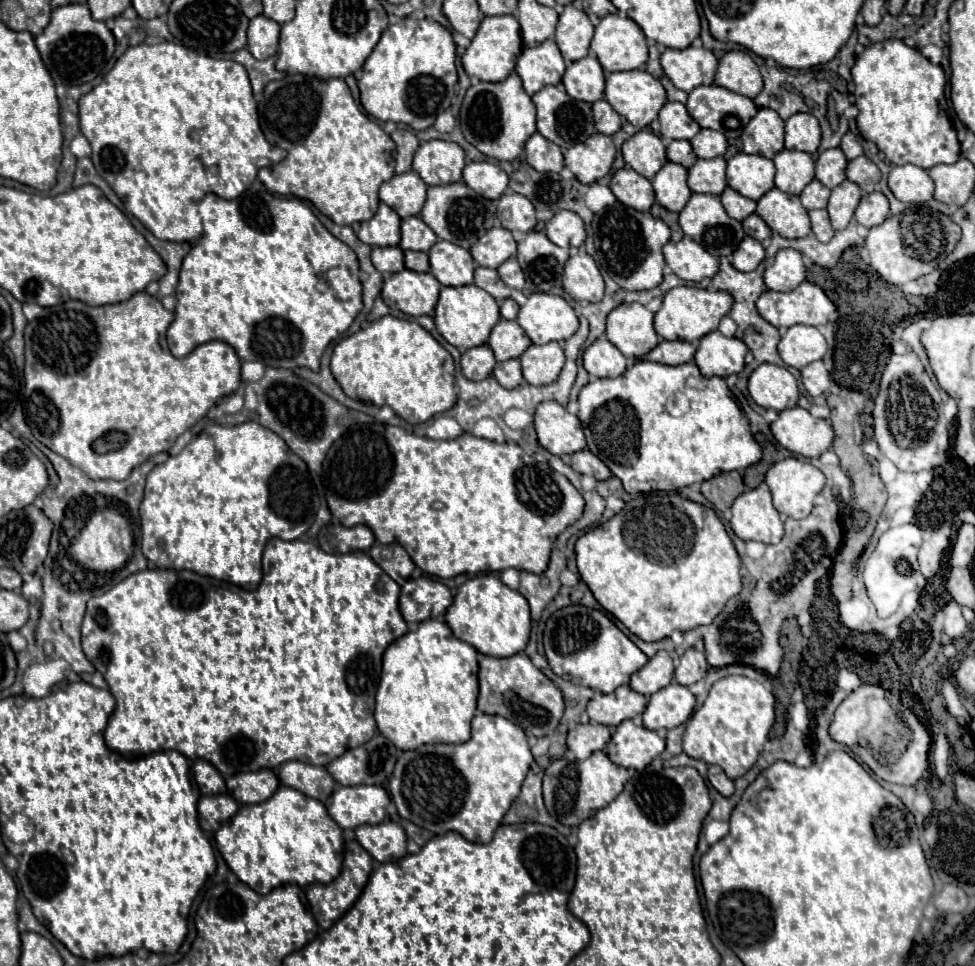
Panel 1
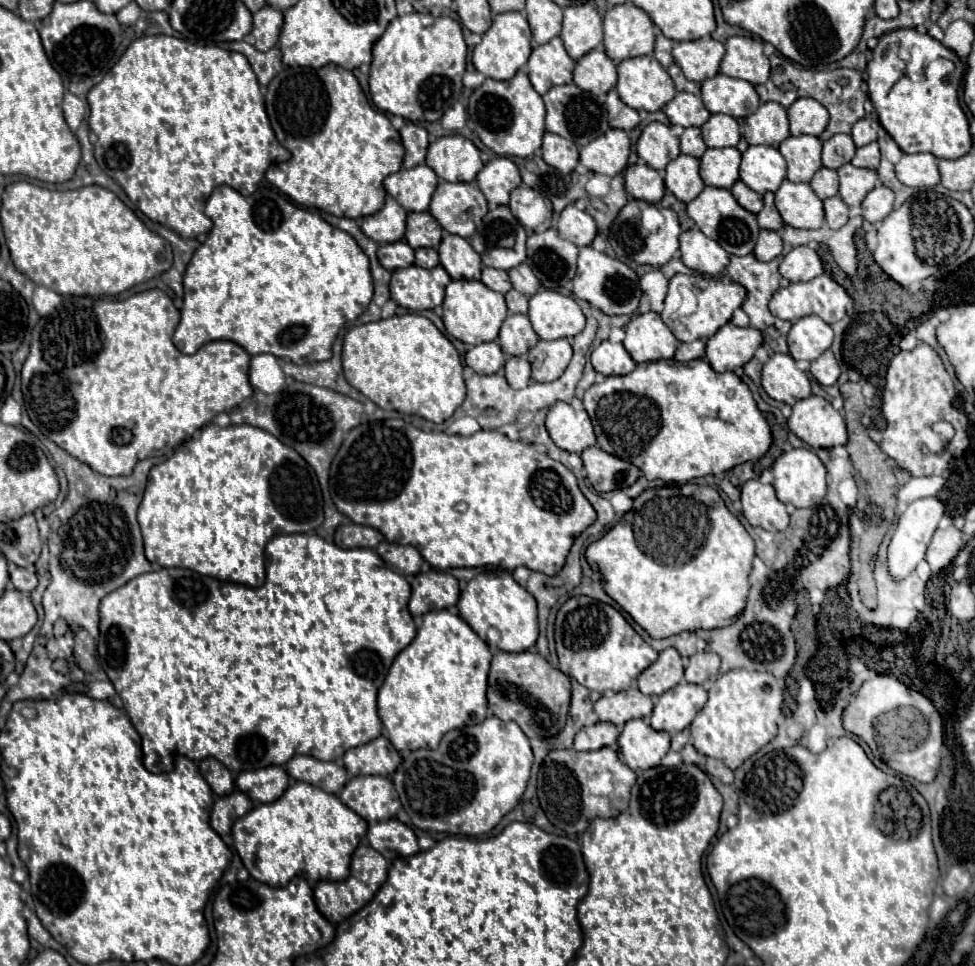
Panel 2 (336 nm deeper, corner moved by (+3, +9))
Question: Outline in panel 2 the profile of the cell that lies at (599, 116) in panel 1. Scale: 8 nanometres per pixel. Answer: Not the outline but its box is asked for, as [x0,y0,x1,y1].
[607,89,639,131]

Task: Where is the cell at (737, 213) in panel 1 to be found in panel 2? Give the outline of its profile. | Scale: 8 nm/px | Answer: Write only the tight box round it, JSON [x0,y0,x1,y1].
[731,181,763,213]

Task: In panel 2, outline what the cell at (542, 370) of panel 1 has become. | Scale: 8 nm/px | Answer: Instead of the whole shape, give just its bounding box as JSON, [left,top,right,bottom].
[527,339,571,383]

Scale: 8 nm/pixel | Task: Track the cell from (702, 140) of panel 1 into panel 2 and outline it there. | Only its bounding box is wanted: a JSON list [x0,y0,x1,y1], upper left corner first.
[701,113,739,147]

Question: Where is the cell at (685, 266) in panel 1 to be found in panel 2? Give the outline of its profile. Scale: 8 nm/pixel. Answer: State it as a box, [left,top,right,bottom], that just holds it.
[679,227,729,275]

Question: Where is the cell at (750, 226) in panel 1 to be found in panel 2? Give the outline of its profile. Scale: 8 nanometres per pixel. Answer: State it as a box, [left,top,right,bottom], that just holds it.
[757,193,783,231]

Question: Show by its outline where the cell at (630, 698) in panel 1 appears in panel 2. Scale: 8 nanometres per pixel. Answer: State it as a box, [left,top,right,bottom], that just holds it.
[595,687,653,727]

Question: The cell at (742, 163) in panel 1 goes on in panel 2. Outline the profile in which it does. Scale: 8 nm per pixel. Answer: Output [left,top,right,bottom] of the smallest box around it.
[739,145,787,193]

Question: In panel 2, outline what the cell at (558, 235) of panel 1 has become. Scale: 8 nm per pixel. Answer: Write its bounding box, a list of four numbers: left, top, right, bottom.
[557,205,597,247]

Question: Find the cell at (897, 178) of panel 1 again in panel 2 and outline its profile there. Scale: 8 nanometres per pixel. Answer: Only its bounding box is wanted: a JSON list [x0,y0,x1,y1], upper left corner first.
[895,153,939,187]

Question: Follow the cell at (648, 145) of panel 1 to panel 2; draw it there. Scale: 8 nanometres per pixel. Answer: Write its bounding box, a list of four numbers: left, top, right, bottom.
[637,123,679,171]

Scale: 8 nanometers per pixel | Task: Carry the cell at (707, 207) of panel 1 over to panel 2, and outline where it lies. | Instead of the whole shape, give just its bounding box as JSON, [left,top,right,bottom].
[687,187,759,255]

